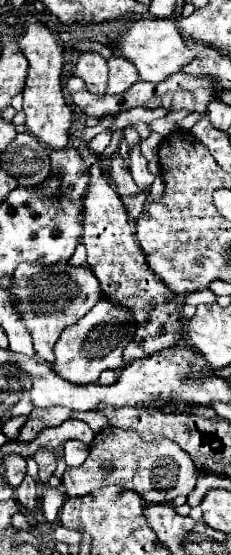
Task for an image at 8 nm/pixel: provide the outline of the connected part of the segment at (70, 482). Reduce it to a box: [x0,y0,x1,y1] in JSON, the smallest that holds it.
[61,427,199,503]

